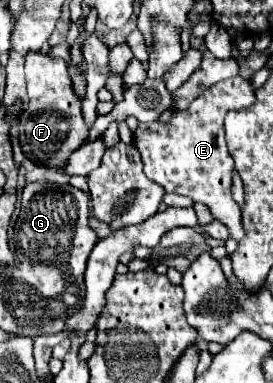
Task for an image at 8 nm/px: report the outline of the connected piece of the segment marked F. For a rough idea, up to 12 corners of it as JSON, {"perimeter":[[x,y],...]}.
{"perimeter":[[25,58],[25,156],[63,170],[87,140],[67,64]]}

